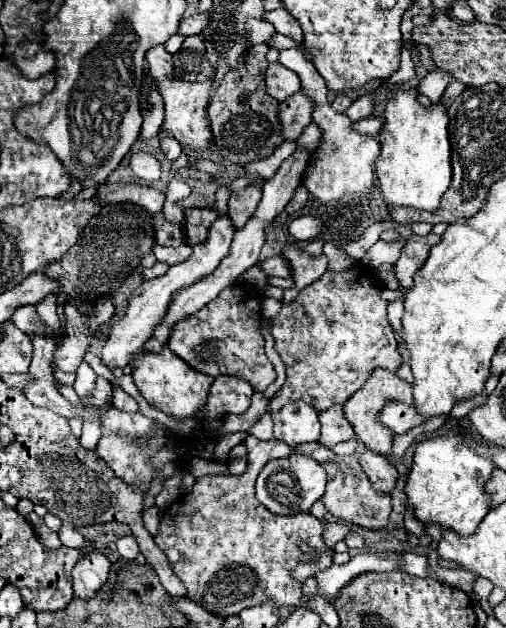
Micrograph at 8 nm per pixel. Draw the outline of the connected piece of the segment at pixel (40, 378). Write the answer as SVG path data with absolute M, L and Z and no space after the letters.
M31 336L33 340L33 360L29 366L29 372L33 376L33 382L29 386L23 388L25 398L41 408L49 408L53 412L57 412L59 416L65 416L67 420L71 418L81 418L91 420L91 418L99 418L101 420L101 412L97 410L95 414L87 412L85 408L80 412L75 412L75 408L59 394L59 390L55 388L55 378L53 378L53 354L55 354L55 340L53 338L41 338L41 336Z

